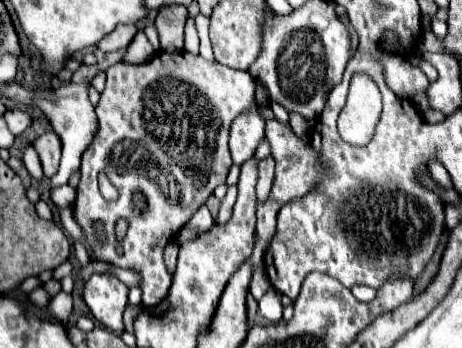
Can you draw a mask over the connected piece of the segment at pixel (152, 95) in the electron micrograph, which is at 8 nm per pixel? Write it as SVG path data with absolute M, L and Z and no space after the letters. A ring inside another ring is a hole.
M157 52L149 62L131 66L131 64L113 64L107 70L107 86L101 92L97 102L97 116L99 116L99 130L91 146L83 152L81 162L81 182L77 188L77 202L75 202L75 218L83 226L83 232L91 244L95 244L95 254L101 260L113 262L115 266L133 270L141 274L141 288L143 288L143 304L157 306L169 292L171 286L171 272L163 260L163 250L167 242L171 242L177 232L191 220L191 216L207 202L213 194L215 186L225 184L227 172L233 164L229 152L229 128L231 122L247 112L255 102L255 80L241 70L233 70L221 64L211 64L201 56L193 56L189 52ZM135 148L145 150L145 156L135 156ZM105 172L111 184L117 188L119 198L107 202L99 192L99 174ZM135 190L145 192L149 206L145 212L137 214L131 204L131 194ZM117 220L127 220L129 230L123 240L123 256L115 252L115 224ZM97 222L103 224L105 234L103 240L97 236L95 226Z

